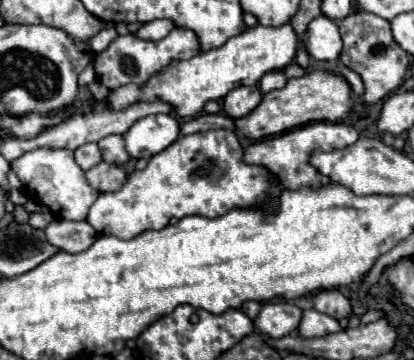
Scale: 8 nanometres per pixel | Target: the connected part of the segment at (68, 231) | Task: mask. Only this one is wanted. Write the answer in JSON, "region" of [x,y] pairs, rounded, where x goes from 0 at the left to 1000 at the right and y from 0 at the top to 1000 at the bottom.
{"region":[[[130,611],[111,628],[116,667],[155,700],[184,706],[217,689],[232,667],[232,639],[213,617],[174,617],[174,611]]]}

